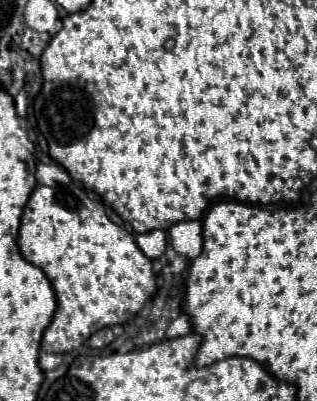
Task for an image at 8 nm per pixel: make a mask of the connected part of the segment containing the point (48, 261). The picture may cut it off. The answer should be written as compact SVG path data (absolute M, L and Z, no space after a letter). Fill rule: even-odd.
M76 183L54 189L38 185L32 191L22 213L18 247L26 261L46 273L56 293L58 309L42 337L42 351L46 353L68 353L80 347L90 335L104 329L106 325L124 325L146 305L146 301L150 301L158 293L152 261L138 249L132 233L112 223L104 213L104 205L96 199L90 199L86 191Z

